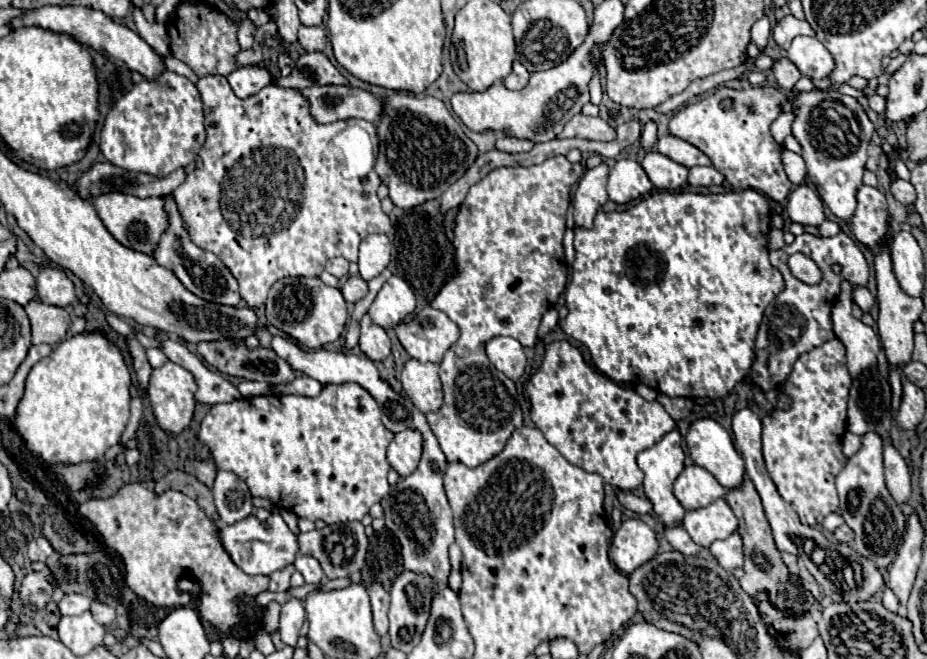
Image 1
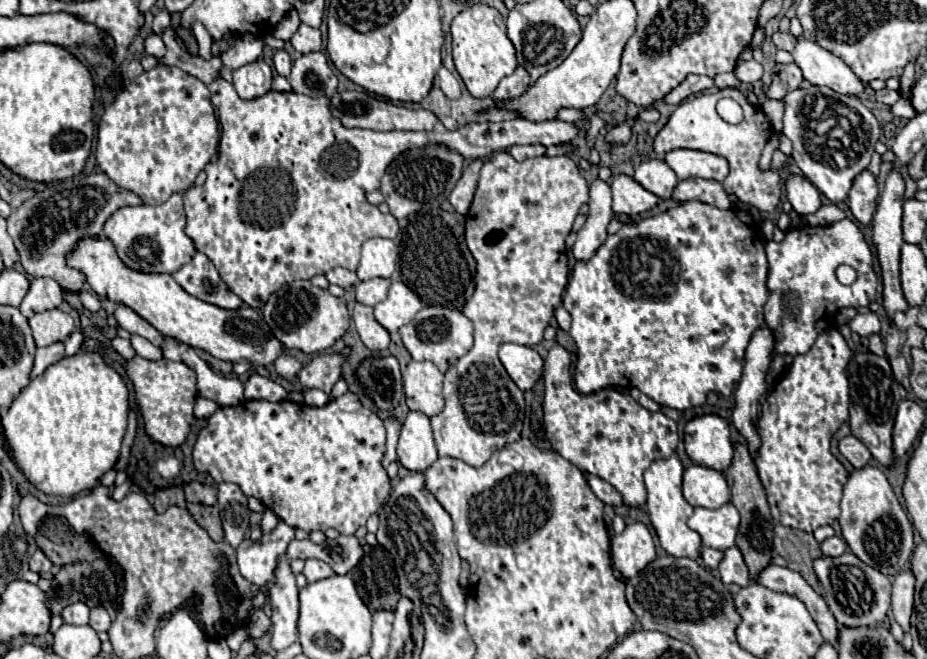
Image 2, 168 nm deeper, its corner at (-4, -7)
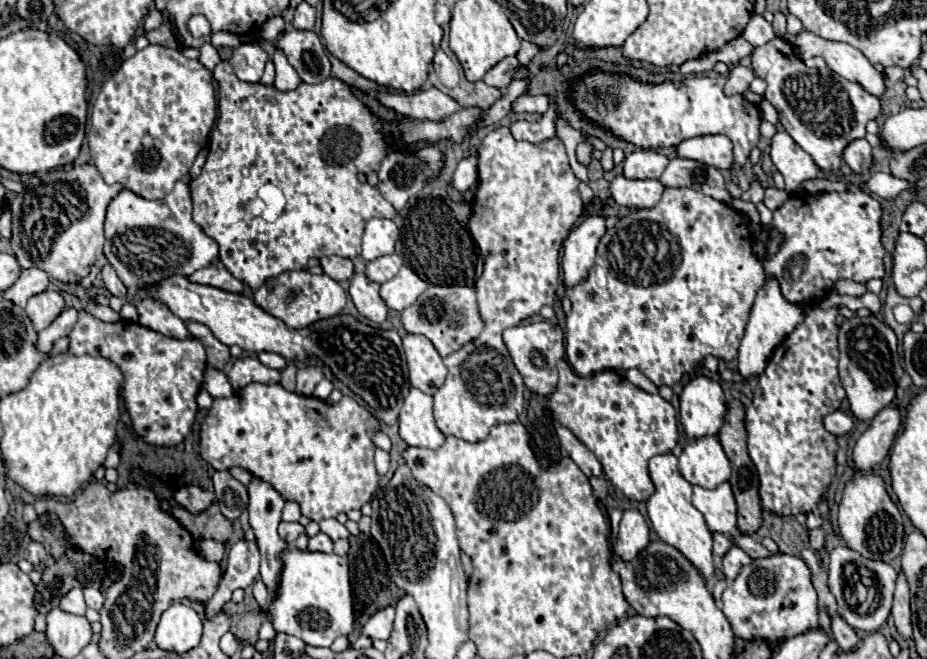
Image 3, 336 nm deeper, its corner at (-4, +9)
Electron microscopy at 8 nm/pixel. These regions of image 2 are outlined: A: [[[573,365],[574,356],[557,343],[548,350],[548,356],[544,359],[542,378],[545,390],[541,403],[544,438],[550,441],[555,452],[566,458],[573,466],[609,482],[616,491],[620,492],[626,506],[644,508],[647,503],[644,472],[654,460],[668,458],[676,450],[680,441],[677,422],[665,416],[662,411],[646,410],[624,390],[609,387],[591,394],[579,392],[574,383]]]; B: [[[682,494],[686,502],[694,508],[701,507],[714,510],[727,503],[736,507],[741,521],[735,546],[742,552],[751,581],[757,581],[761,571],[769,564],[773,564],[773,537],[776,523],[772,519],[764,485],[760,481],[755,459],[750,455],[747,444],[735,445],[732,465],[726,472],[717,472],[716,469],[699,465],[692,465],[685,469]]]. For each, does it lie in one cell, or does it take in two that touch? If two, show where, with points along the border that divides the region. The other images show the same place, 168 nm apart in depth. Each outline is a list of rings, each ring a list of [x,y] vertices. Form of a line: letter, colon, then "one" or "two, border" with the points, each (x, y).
A: one
B: two, border (723, 472), (730, 492), (730, 502)

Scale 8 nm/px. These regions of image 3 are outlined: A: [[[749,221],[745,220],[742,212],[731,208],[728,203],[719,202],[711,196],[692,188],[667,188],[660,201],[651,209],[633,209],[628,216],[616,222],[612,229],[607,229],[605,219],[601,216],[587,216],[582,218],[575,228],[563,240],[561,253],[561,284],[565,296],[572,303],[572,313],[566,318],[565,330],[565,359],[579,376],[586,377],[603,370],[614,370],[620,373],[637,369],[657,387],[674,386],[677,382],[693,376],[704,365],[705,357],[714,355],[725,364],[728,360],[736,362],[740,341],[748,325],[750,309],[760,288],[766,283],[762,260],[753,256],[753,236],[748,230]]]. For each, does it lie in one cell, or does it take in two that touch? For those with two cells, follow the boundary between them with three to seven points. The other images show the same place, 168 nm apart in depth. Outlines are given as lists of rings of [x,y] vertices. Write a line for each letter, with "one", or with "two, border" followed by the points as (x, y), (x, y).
A: two, border (607, 229), (597, 243), (594, 262), (587, 276), (576, 285), (564, 289)

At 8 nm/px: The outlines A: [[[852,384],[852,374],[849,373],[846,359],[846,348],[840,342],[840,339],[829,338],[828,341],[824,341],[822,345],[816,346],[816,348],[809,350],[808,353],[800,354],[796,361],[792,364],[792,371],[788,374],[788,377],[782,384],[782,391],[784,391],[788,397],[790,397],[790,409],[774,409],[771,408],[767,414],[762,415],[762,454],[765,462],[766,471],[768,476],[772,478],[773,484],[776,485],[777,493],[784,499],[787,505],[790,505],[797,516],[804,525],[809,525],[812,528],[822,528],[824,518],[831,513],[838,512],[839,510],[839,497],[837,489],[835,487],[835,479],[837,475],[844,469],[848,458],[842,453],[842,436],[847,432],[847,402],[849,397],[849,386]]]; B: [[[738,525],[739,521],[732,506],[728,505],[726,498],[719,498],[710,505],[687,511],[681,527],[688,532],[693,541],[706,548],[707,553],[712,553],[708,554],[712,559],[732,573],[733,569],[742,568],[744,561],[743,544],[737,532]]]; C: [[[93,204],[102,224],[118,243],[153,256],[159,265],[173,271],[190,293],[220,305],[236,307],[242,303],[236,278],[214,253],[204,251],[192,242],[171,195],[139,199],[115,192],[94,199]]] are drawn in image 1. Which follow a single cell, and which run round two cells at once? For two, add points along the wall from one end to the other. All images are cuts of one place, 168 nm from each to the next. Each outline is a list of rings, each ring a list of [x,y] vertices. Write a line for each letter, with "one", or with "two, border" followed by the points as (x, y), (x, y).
A: one
B: two, border (736, 532), (726, 538), (715, 540), (707, 549)
C: two, border (165, 197), (164, 208), (168, 217), (168, 227), (160, 237), (152, 252), (153, 255)

